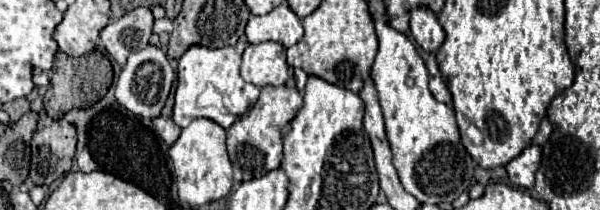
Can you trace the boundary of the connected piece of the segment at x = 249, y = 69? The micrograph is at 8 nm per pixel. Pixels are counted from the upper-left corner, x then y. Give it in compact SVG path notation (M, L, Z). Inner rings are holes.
M273 41L249 45L243 53L241 77L257 87L283 85L289 77L285 47Z

